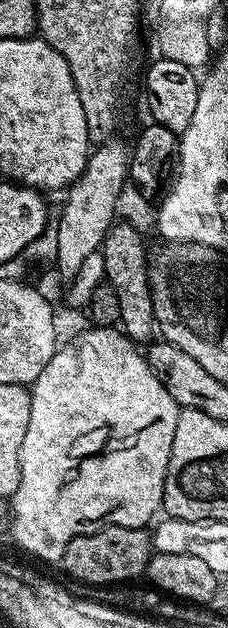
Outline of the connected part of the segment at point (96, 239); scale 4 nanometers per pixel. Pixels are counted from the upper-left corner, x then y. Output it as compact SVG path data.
M116 137L101 142L91 152L84 172L67 188L68 200L60 211L60 220L54 223L57 231L57 255L54 266L60 270L64 281L71 281L74 273L85 263L90 253L100 251L108 231L117 218L116 202L125 183L130 179L130 151Z

